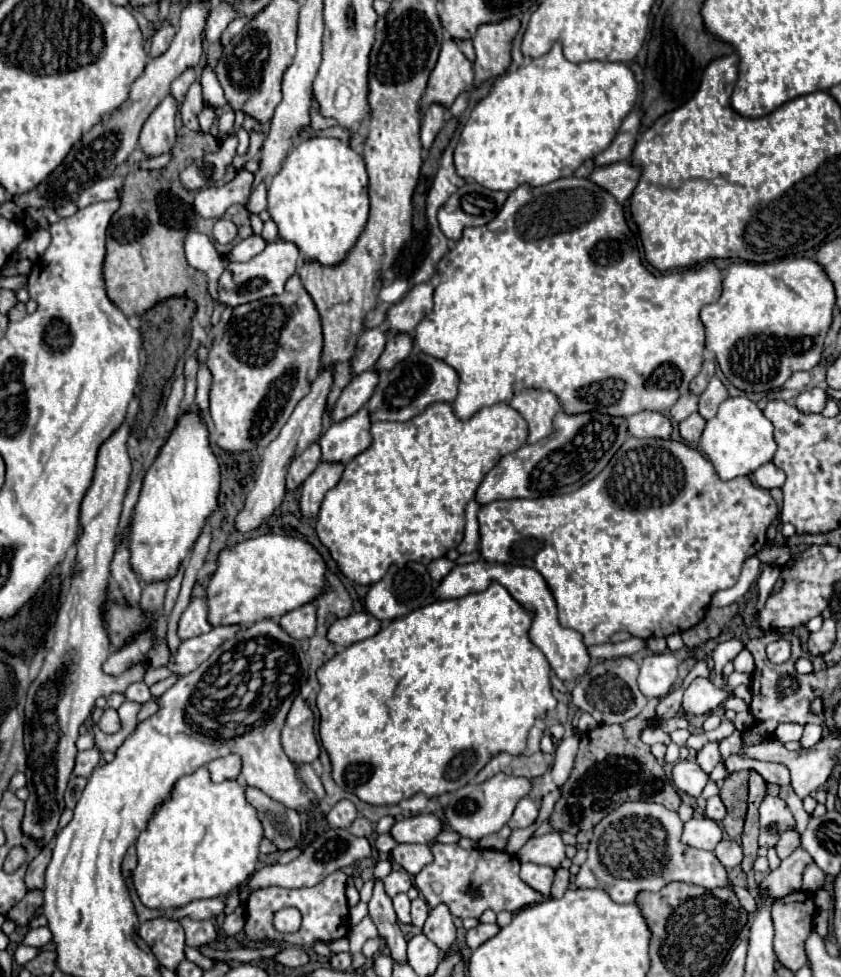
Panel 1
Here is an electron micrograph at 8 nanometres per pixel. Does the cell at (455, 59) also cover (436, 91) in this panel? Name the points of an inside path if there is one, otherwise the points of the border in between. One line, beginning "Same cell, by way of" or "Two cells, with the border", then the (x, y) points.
Same cell, by way of (444, 77)

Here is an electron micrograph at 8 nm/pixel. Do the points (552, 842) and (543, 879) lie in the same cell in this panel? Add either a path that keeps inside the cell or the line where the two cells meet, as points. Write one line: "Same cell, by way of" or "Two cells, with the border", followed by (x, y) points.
Two cells, with the border (520, 862), (531, 862), (536, 863), (537, 865), (546, 865), (549, 867), (553, 867), (553, 869), (556, 870)

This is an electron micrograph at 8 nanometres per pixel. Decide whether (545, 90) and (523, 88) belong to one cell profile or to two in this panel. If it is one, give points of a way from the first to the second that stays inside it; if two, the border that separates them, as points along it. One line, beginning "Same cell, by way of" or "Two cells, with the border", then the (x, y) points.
Same cell, by way of (536, 77)

